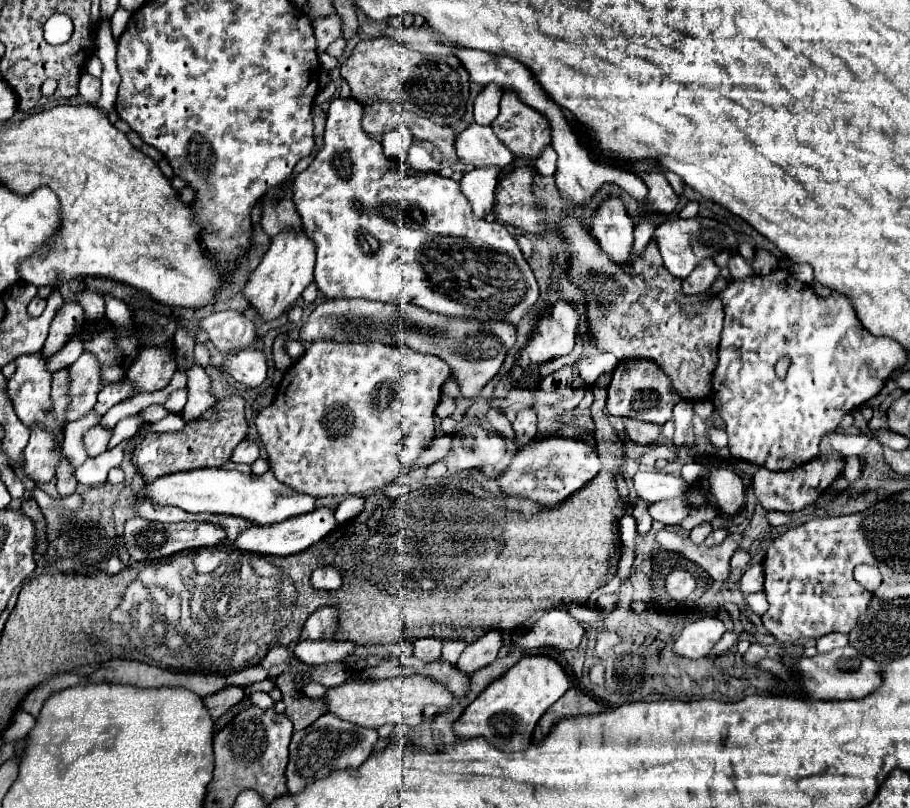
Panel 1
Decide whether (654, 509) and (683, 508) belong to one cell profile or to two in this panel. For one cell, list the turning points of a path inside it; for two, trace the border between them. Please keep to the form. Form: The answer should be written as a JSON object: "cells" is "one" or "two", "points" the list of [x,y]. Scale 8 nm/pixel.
{"cells":"one","points":[[669,516]]}

